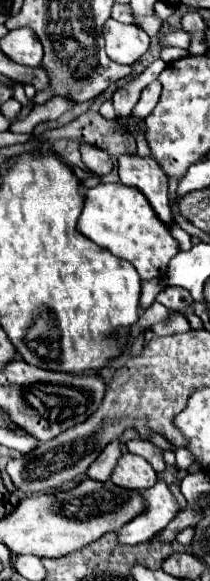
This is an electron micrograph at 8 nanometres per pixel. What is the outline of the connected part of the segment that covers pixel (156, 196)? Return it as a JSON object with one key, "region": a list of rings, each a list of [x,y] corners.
{"region":[[[129,154],[121,156],[119,180],[125,186],[137,188],[149,200],[155,216],[169,228],[171,236],[177,240],[179,250],[189,250],[193,246],[191,236],[173,222],[169,210],[169,198],[167,198],[167,176],[153,158],[139,158]]]}

